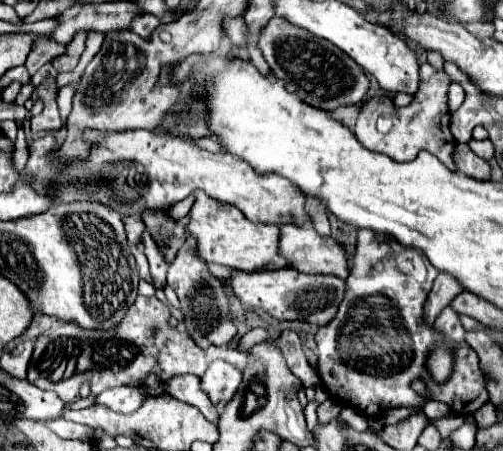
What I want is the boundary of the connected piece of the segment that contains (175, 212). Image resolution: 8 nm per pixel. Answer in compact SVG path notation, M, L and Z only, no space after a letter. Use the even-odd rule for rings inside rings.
M193 194L189 195L182 201L176 202L173 204L167 211L166 214L171 217L173 220L180 220L185 215L188 214L193 202L195 201L195 197Z

